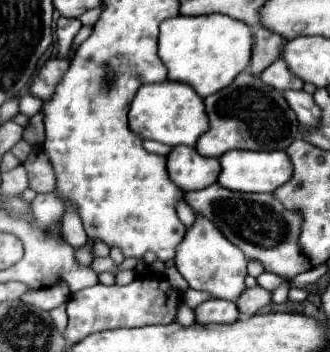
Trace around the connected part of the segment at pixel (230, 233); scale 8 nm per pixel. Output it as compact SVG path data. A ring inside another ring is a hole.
M212 184L196 192L186 192L184 200L196 214L212 220L220 228L220 232L244 252L248 260L260 262L266 272L294 280L298 274L314 268L298 244L298 236L302 230L302 214L284 208L272 192L232 192L218 184Z

